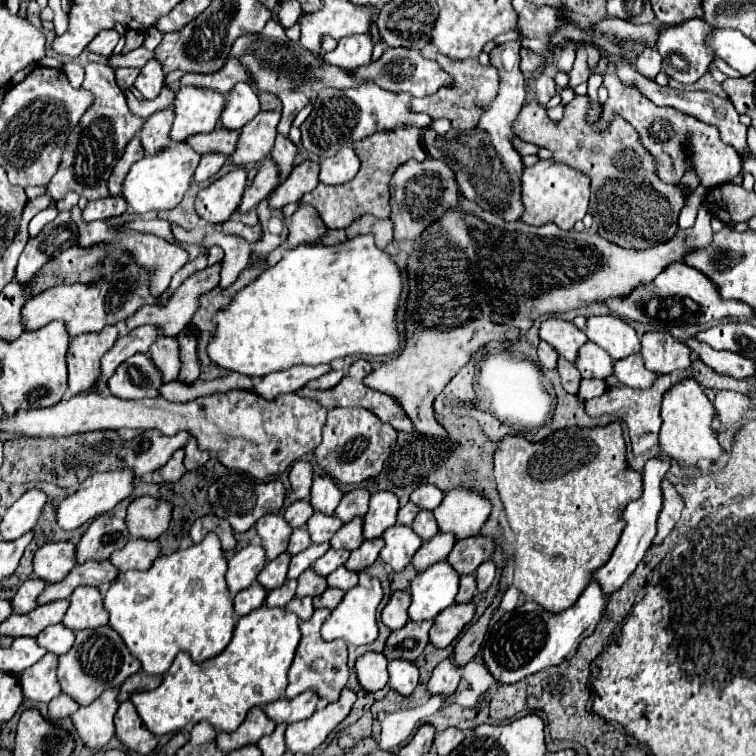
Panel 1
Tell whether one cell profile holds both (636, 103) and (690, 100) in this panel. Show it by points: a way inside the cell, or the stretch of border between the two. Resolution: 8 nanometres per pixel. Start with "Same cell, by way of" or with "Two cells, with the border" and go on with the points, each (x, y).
Two cells, with the border (615, 74), (618, 75), (618, 78), (626, 86), (636, 87), (658, 106), (674, 107), (718, 129)

